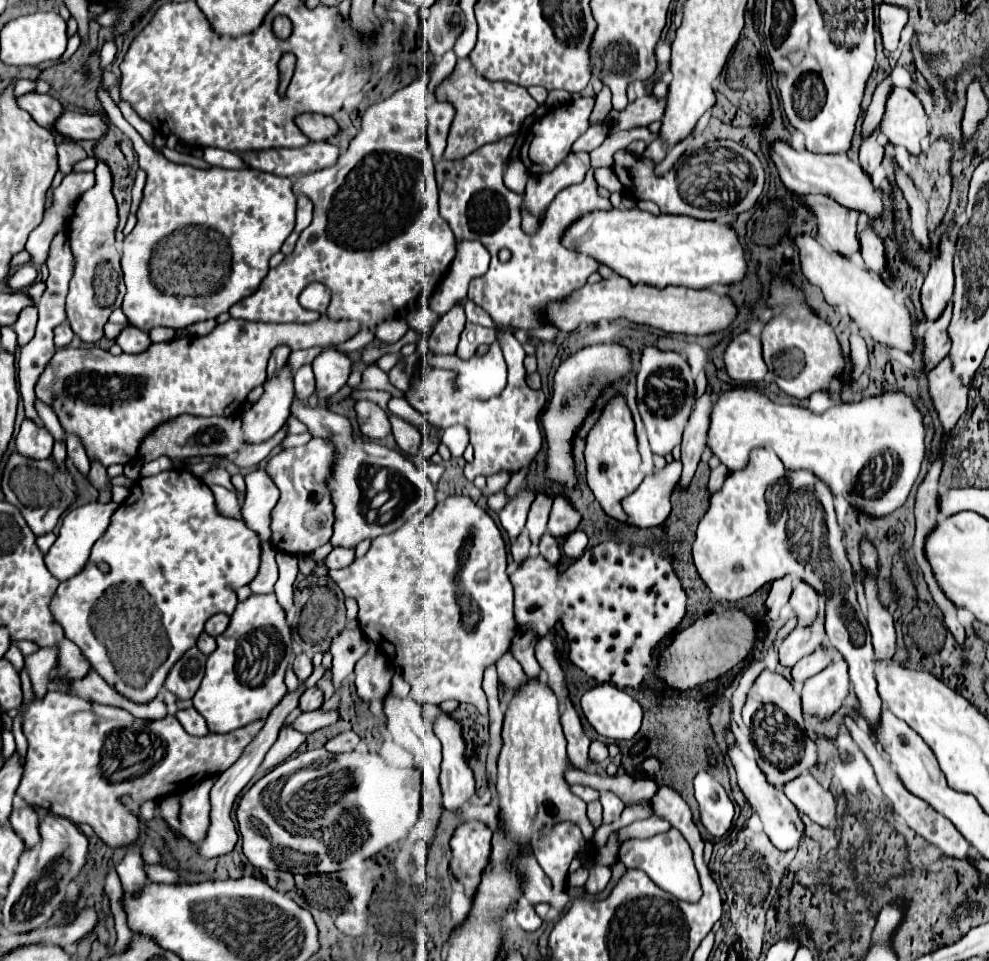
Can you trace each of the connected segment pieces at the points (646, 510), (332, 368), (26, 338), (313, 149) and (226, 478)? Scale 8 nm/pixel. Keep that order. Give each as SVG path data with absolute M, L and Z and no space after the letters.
M672 460L664 470L656 470L644 478L640 488L622 500L630 524L640 528L660 526L670 514L670 494L680 480L682 464Z
M324 350L316 360L312 362L314 374L316 374L316 392L318 398L326 398L336 394L352 374L352 360L336 350Z
M36 304L26 306L20 312L20 316L18 316L16 324L14 324L14 330L18 334L18 344L20 346L24 346L24 344L28 344L32 340L32 336L36 332L36 322L38 322L38 308L36 308Z
M310 142L302 148L278 148L264 152L248 152L240 156L256 170L296 178L336 164L340 150L330 142Z
M216 468L216 470L208 472L208 474L204 476L204 482L206 482L208 486L210 486L210 484L218 484L218 486L228 488L230 492L236 492L236 488L234 488L234 484L232 484L232 476L230 476L230 472L228 472L226 468Z

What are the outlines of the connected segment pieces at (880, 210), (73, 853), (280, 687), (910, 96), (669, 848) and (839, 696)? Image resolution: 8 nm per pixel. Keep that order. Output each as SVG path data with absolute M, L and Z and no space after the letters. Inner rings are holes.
M774 142L770 150L770 158L776 162L778 172L786 188L798 194L824 194L832 196L840 206L852 208L856 212L864 212L870 220L878 220L884 214L882 190L874 186L872 178L860 168L858 160L848 158L848 154L812 154L812 152L796 152L786 142Z
M46 814L40 822L40 844L36 848L28 848L22 856L20 856L20 864L16 868L14 880L10 882L10 890L4 898L4 918L2 924L8 932L30 932L34 928L44 926L54 910L62 904L64 896L66 896L66 888L70 884L72 878L76 878L78 874L72 876L72 870L68 866L68 872L64 870L64 874L60 878L56 878L56 862L60 862L62 858L68 858L68 862L74 864L76 872L78 868L84 868L86 860L88 860L88 838L82 834L82 830L68 818L58 816L58 814ZM52 872L52 876L56 878L56 884L50 888L42 888L40 880L46 878Z
M252 594L236 606L226 632L216 638L218 648L208 656L204 680L192 698L194 708L204 716L210 732L228 734L258 718L266 718L284 698L284 672L292 646L284 616L274 594Z
M892 90L886 102L886 118L882 120L880 128L892 144L904 146L914 156L922 152L920 142L928 136L928 116L912 90Z
M676 828L656 834L652 838L644 838L644 840L640 840L640 838L624 840L624 844L620 848L620 860L624 862L626 868L644 870L662 890L670 892L678 900L696 902L702 896L698 872L696 872L694 860L692 860L692 850L688 848L688 842L684 840L684 836L680 836L680 832L676 832Z
M836 658L824 672L808 678L802 688L804 716L830 718L850 694L852 684L848 680L848 664L844 658Z

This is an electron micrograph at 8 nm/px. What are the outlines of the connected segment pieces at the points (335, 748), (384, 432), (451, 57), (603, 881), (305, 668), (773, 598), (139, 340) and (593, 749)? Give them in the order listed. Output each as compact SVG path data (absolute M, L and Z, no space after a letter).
M342 732L336 738L332 738L326 748L334 754L342 754L342 752L352 752L356 750L356 746L360 744L360 736L356 732Z
M370 400L356 402L356 414L358 414L360 432L366 438L382 440L382 438L386 438L392 432L388 414L376 402L370 402Z
M450 50L450 52L446 52L446 54L440 58L440 62L436 64L436 68L434 68L434 72L432 72L432 78L430 78L430 94L434 94L436 84L438 84L440 80L444 80L444 78L454 70L454 66L456 66L456 54L454 54L454 50Z
M598 864L592 866L592 868L590 868L590 878L588 878L588 882L584 884L586 894L588 894L588 896L600 894L600 892L606 888L608 880L610 880L610 868L608 868L608 866L598 866Z
M298 654L294 660L294 672L300 682L306 680L312 674L312 660L306 654Z
M784 576L780 580L772 582L766 606L768 606L768 620L776 620L780 614L780 608L790 600L792 594L792 576Z
M124 326L124 330L118 334L116 344L126 352L126 354L140 354L146 352L146 348L152 344L148 334L136 326Z
M592 742L590 744L590 760L598 762L598 760L606 760L608 758L608 748L602 742Z

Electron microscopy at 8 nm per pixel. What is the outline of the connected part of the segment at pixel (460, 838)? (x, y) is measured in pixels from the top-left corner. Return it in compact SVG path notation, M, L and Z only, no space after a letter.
M470 820L456 828L452 836L452 872L464 884L466 894L472 898L476 886L482 878L482 870L490 858L490 840L492 830L480 820Z

